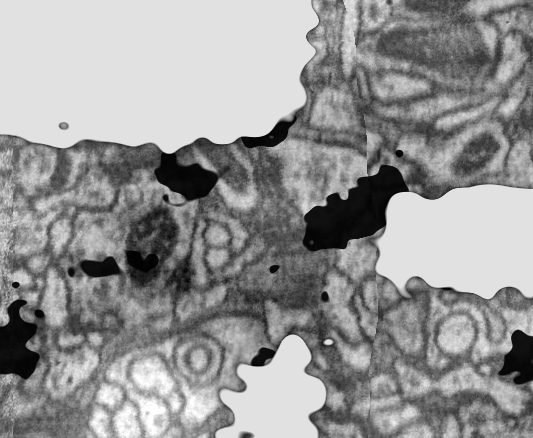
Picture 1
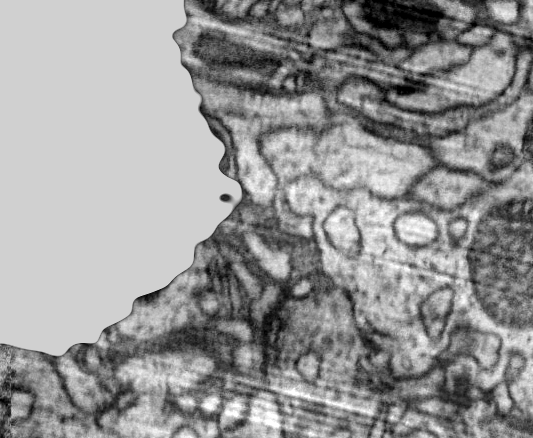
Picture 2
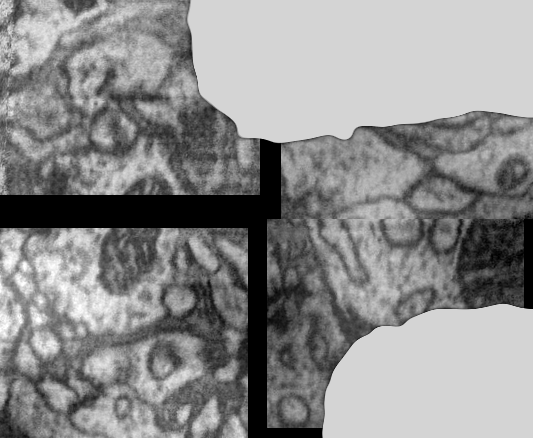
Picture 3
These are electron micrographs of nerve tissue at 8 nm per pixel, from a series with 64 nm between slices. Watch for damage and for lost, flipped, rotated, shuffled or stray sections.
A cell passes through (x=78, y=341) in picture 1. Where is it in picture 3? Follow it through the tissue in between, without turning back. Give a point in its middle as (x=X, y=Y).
(x=38, y=319)

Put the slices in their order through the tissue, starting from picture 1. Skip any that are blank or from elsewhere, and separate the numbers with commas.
1, 3, 2

